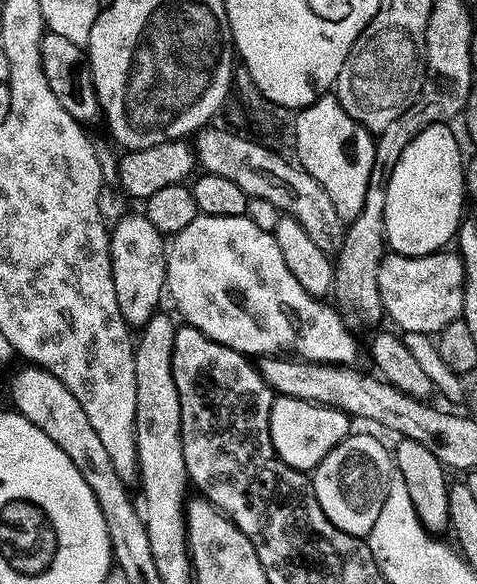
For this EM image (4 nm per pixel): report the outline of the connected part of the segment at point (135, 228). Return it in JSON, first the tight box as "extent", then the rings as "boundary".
{"extent":[110,216,168,330],"boundary":[[[128,216],[120,220],[110,232],[112,246],[112,277],[114,290],[118,290],[118,306],[122,310],[122,318],[132,330],[143,330],[152,318],[161,311],[160,299],[165,299],[168,286],[168,254],[166,251],[166,236],[158,231],[148,221],[147,216]]]}

